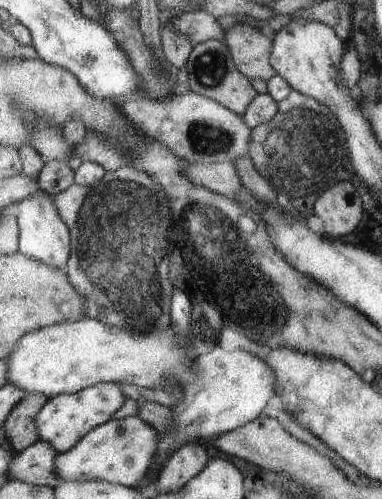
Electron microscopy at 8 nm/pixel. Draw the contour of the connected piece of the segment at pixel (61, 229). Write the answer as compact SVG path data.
M45 190L26 197L22 201L19 212L19 227L21 229L20 249L24 255L30 256L36 261L42 261L54 269L69 271L69 261L72 253L72 231L68 223L64 221L54 196Z

